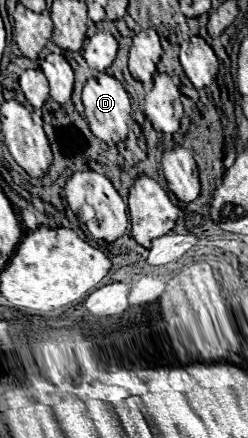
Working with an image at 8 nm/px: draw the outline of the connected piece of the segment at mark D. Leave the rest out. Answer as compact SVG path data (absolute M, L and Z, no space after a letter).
M96 73L92 79L86 81L82 89L82 103L84 103L84 117L88 121L88 127L100 141L104 141L106 145L118 145L120 141L126 139L132 125L132 105L126 89L118 79L106 73Z

